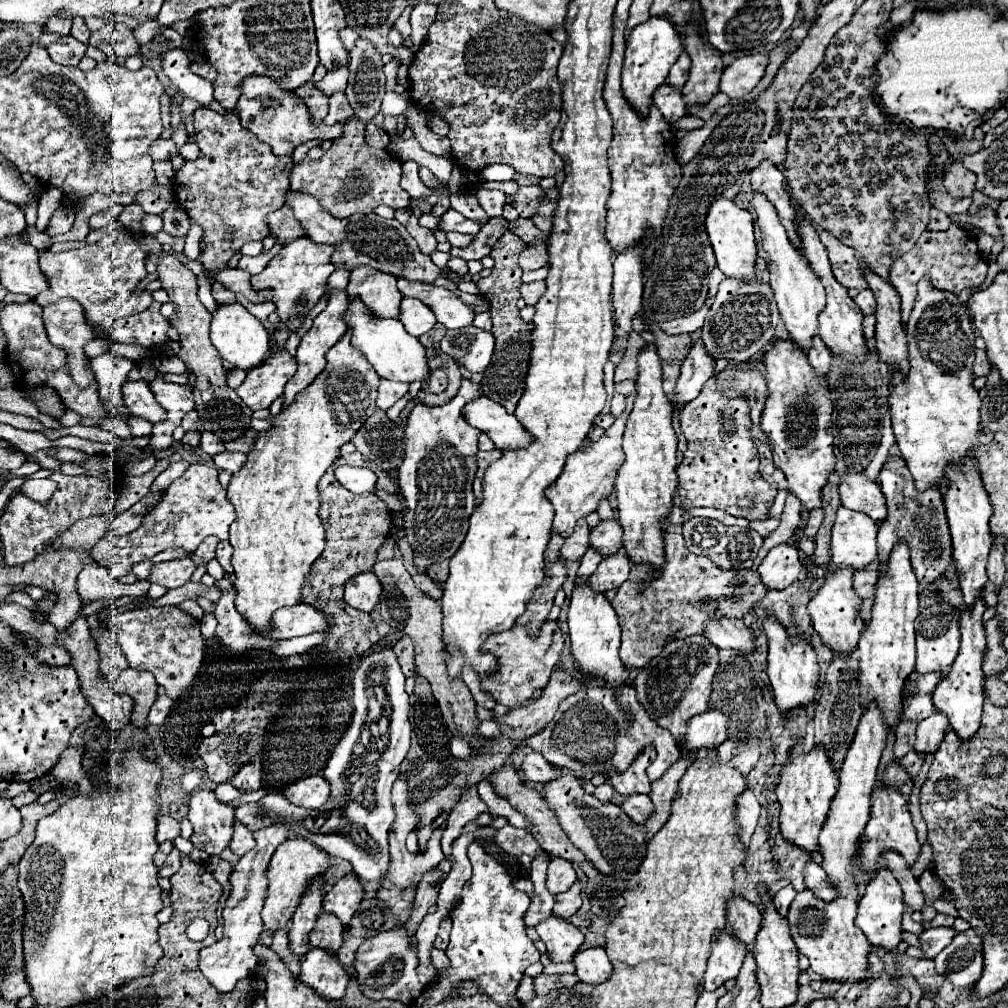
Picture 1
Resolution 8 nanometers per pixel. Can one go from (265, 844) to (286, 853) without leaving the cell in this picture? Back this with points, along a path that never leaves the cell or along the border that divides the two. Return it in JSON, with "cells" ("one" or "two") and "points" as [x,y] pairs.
{"cells":"two","points":[[263,929],[261,912],[269,887],[269,879],[266,873],[276,849],[286,839],[289,839]]}

